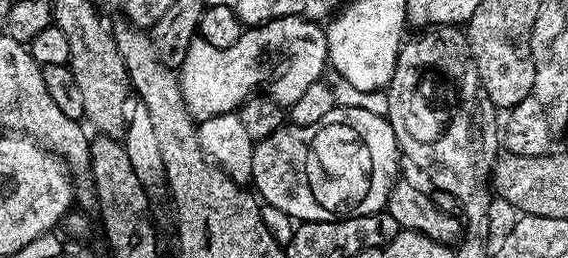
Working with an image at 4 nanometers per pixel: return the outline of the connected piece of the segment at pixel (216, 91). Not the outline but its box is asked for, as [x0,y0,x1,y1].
[180,18,327,122]

